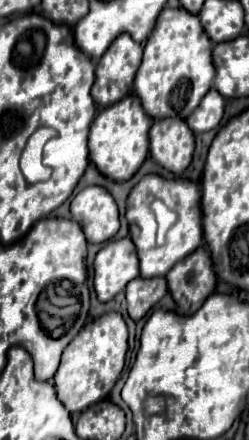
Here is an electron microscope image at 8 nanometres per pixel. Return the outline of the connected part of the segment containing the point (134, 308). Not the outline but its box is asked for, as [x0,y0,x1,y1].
[126,278,166,322]

